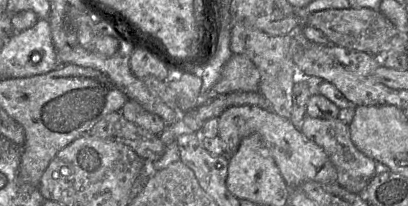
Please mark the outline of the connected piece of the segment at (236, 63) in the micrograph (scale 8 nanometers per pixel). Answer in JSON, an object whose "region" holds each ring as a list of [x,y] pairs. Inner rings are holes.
{"region":[[[233,54],[224,65],[221,76],[212,87],[214,94],[234,92],[256,92],[260,83],[260,73],[254,63],[245,55]]]}

